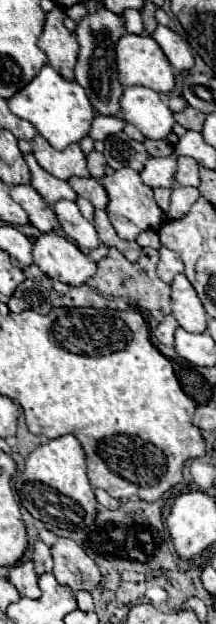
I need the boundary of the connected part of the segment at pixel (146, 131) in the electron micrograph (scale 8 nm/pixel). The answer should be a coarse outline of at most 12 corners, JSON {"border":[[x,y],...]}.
{"border":[[124,88],[124,120],[146,138],[172,132],[174,114],[158,92]]}

